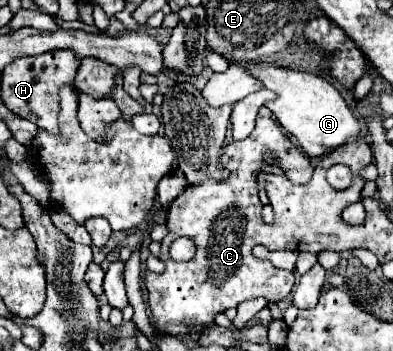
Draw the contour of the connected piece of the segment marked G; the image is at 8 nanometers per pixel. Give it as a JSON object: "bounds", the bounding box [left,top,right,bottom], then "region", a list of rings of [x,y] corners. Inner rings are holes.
{"bounds":[250,65,360,157],"region":[[[256,65],[250,69],[250,73],[256,75],[266,89],[276,93],[276,99],[268,101],[268,109],[274,113],[276,121],[286,129],[286,133],[300,143],[308,157],[322,157],[344,143],[360,139],[358,119],[352,115],[344,97],[330,81],[306,71],[276,65]]]}

